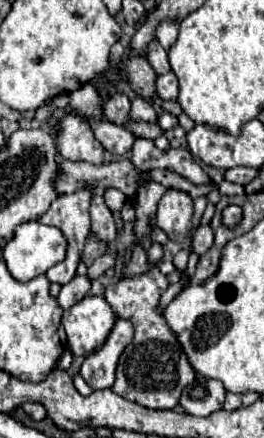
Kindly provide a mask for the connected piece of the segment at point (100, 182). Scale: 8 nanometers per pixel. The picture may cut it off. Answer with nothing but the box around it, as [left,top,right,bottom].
[55,159,139,197]

